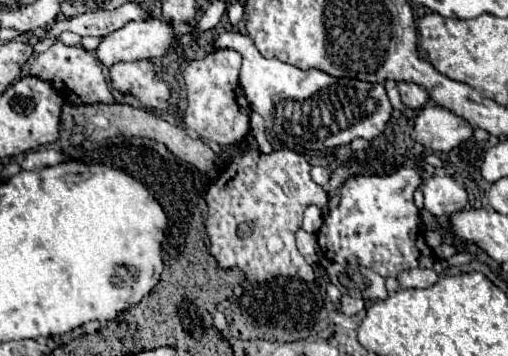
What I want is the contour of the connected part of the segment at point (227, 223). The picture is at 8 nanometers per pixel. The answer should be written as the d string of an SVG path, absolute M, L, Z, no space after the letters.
M288 148L260 154L250 150L234 158L228 170L221 170L219 177L206 192L208 218L206 234L210 252L222 268L240 268L248 280L266 282L272 278L300 278L314 280L314 270L296 250L296 232L302 228L302 216L310 204L325 209L328 196L310 176L310 164Z

